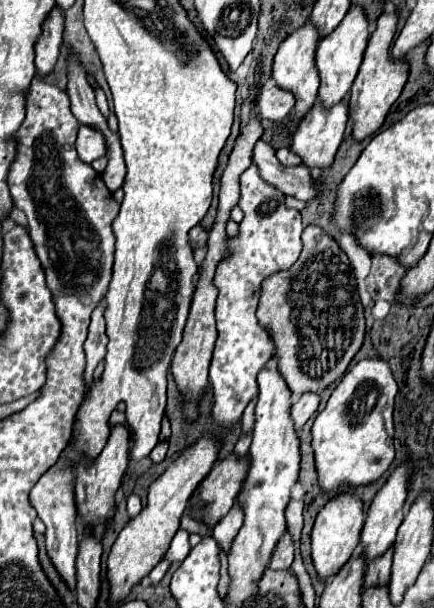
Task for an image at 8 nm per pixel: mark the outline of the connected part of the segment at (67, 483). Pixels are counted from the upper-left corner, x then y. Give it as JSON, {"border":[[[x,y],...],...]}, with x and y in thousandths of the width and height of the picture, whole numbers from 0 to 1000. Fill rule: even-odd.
{"border":[[[120,766],[74,803],[69,809],[74,836],[83,836],[88,852],[106,862],[106,905],[115,924],[124,928],[138,951],[152,957],[161,970],[175,967],[175,911],[180,911],[180,849],[171,829],[171,780],[157,776],[147,766]]]}

